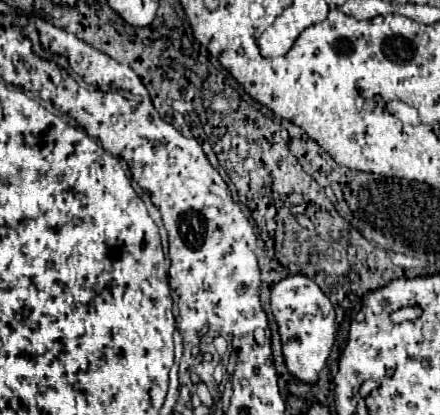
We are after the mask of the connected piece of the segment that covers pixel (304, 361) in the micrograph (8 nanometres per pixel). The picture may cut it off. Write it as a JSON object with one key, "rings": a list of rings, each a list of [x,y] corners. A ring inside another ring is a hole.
{"rings":[[[295,274],[283,278],[273,286],[271,310],[279,324],[287,370],[301,382],[315,382],[321,368],[327,364],[335,342],[337,324],[333,304],[309,276]]]}

